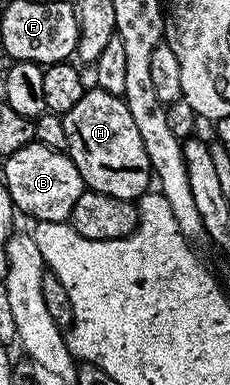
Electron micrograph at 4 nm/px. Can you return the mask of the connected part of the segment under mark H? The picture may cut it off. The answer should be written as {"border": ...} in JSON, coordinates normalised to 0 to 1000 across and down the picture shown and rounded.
{"border":[[[422,226],[378,229],[348,268],[313,288],[265,296],[278,343],[296,351],[283,395],[330,423],[361,483],[387,499],[487,506],[504,517],[596,525],[661,481],[661,442],[626,361],[574,309],[530,252],[487,247]]]}

